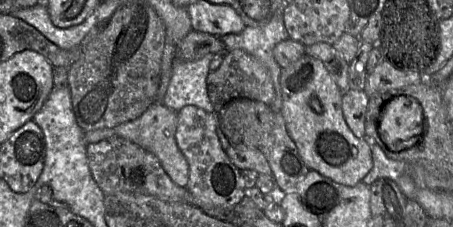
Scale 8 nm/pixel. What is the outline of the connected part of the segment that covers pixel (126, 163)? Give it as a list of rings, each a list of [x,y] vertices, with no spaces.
[[[111,137],[87,145],[87,158],[91,174],[104,193],[130,193],[150,195],[170,203],[193,204],[193,196],[186,187],[175,184],[163,169],[159,159],[139,145],[121,137]]]

